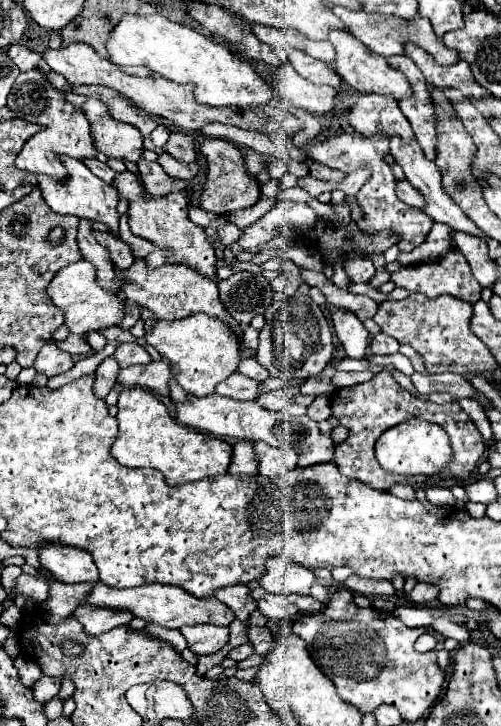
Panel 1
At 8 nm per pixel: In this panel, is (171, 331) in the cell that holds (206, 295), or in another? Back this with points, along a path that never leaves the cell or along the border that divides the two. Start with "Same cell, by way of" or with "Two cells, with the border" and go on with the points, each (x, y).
Two cells, with the border (157, 319), (179, 321), (183, 318), (191, 317), (193, 314), (203, 313), (222, 320), (224, 325), (237, 338), (241, 339)

